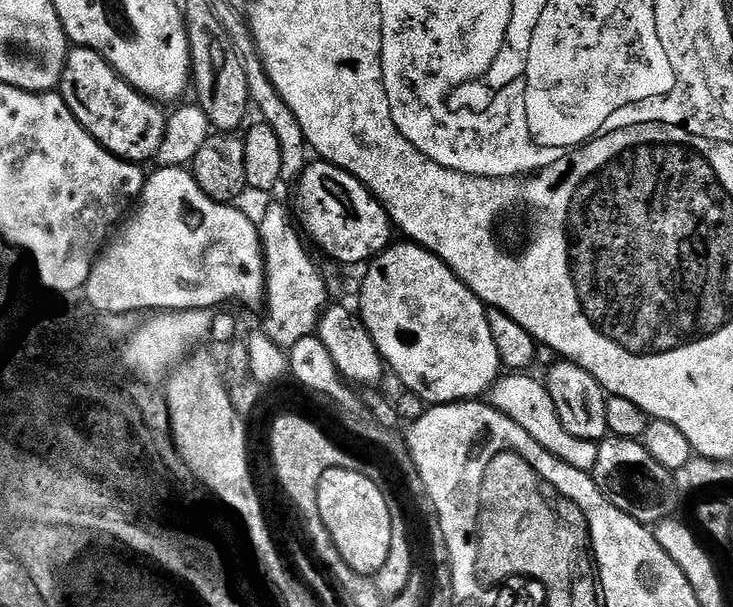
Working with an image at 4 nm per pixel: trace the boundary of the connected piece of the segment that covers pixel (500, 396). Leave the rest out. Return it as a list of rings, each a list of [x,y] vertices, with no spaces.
[[[528,374],[501,375],[490,389],[492,407],[497,408],[504,416],[508,416],[518,426],[522,426],[522,430],[526,430],[526,434],[530,434],[530,438],[537,440],[553,456],[565,460],[579,472],[591,473],[596,467],[598,458],[597,445],[591,440],[583,440],[568,434],[563,429],[547,387],[541,381],[539,384],[534,377],[524,375]]]

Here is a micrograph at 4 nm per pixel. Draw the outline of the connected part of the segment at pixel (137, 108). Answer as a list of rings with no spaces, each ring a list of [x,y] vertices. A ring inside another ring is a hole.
[[[76,46],[68,52],[60,71],[58,91],[70,114],[107,152],[132,162],[144,162],[163,140],[166,123],[166,112],[160,109],[163,107],[131,88],[93,48]]]

